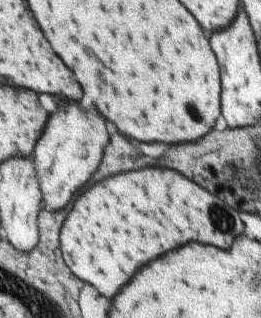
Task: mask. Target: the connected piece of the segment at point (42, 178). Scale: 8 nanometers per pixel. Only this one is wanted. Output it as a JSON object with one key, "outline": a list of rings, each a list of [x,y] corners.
{"outline":[[[66,100],[58,104],[58,110],[50,116],[50,122],[46,122],[46,130],[39,140],[42,142],[36,142],[31,156],[43,194],[42,209],[54,211],[66,206],[74,192],[78,192],[98,168],[102,150],[108,144],[106,124],[96,110],[80,110],[76,102]]]}

